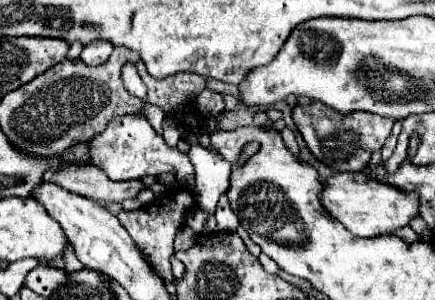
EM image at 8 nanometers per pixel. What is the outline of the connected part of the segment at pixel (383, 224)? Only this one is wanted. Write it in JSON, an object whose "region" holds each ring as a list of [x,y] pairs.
{"region":[[[361,173],[331,175],[319,197],[325,211],[357,237],[377,237],[393,233],[395,229],[409,225],[409,221],[419,215],[419,197],[415,193],[403,193],[391,185],[383,185],[375,179],[363,177]]]}

